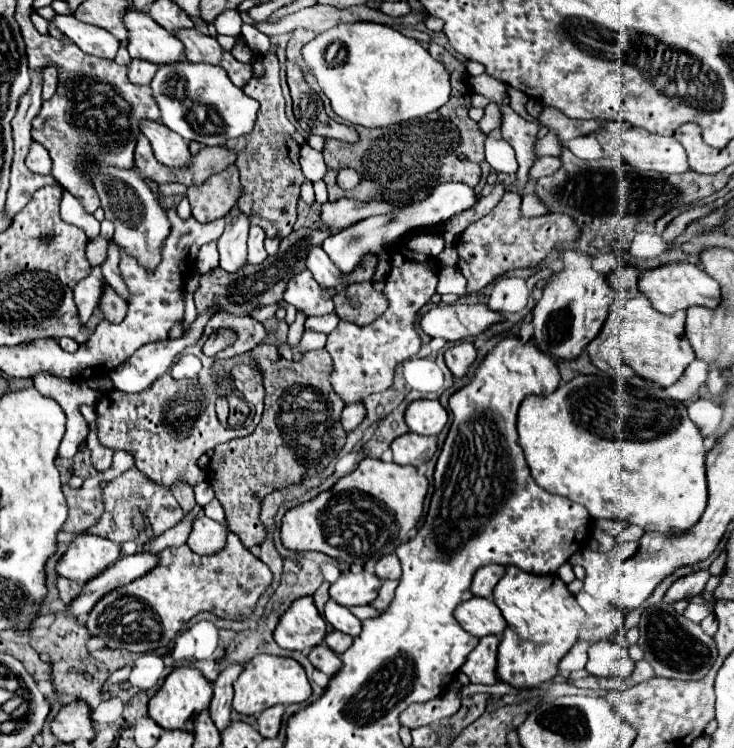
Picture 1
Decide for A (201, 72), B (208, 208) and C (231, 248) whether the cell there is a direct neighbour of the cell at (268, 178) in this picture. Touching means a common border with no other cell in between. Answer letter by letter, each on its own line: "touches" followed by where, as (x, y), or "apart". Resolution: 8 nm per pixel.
A: touches (254, 119)
B: touches (240, 184)
C: touches (246, 217)

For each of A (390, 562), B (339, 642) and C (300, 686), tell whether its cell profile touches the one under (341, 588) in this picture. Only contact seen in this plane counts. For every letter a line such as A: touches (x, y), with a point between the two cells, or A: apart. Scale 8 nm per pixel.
A: touches (378, 577)
B: apart
C: apart

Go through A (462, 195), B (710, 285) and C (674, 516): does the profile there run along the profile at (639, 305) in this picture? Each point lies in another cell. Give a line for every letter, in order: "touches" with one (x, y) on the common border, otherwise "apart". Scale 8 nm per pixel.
A: apart
B: touches (656, 309)
C: touches (652, 381)

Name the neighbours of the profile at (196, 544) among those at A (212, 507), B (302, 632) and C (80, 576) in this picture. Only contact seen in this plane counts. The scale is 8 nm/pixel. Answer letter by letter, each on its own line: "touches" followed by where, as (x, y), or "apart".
A: touches (215, 519)
B: apart
C: apart

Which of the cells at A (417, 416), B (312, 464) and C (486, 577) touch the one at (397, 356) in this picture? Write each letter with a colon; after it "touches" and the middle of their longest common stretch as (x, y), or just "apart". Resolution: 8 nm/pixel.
A: apart
B: touches (330, 377)
C: apart

